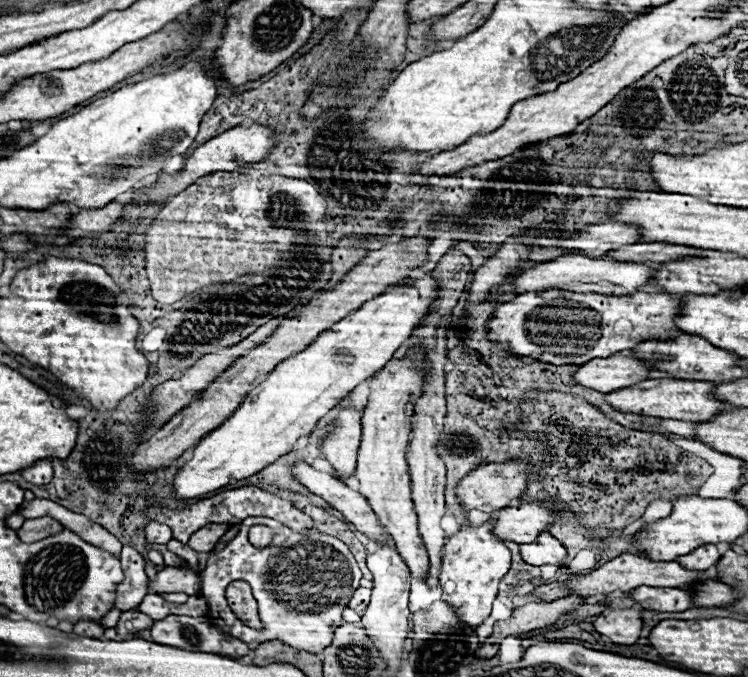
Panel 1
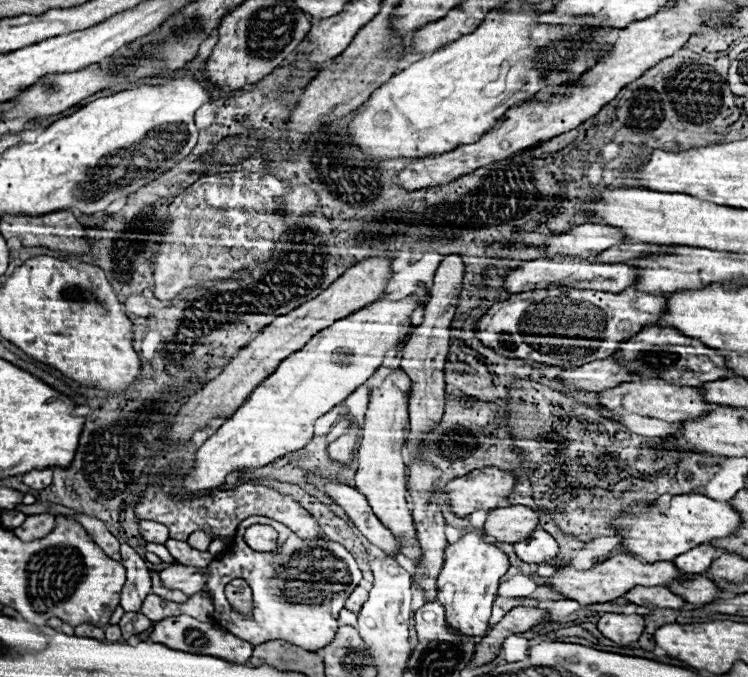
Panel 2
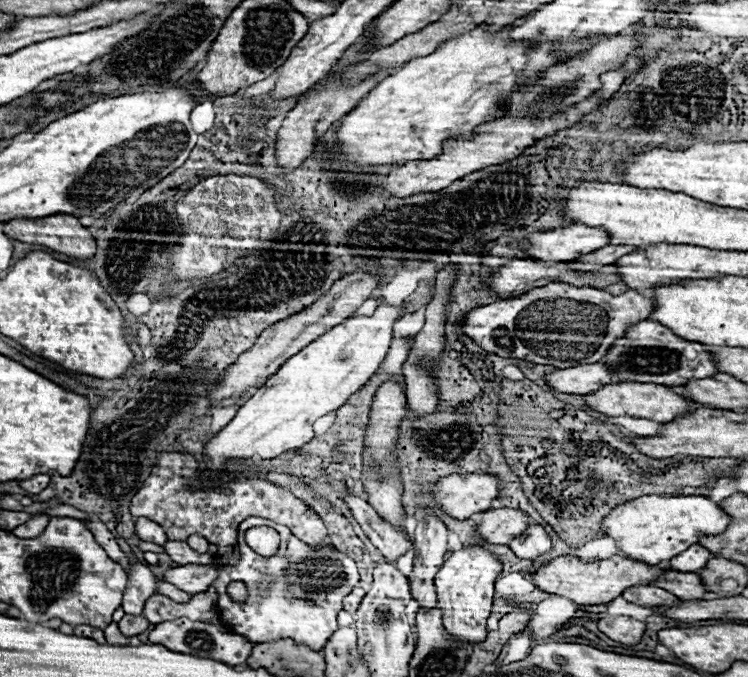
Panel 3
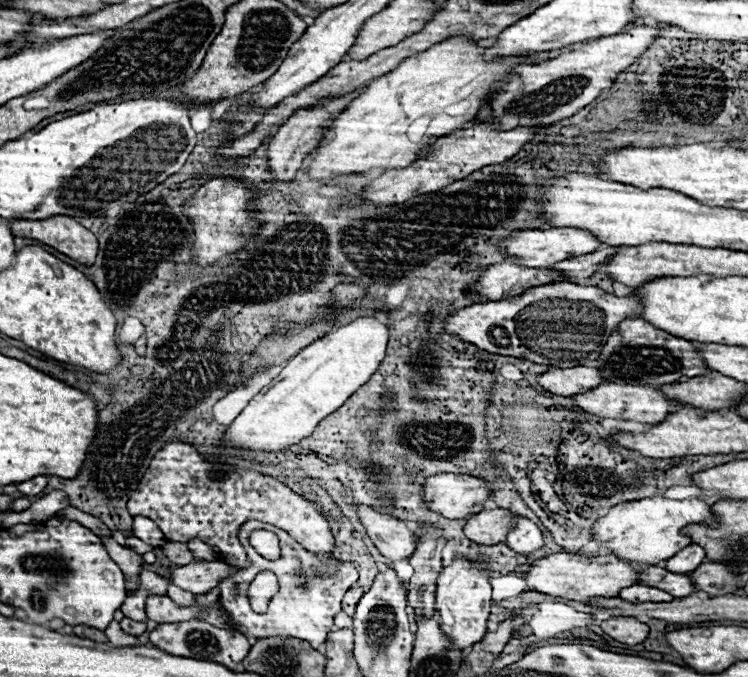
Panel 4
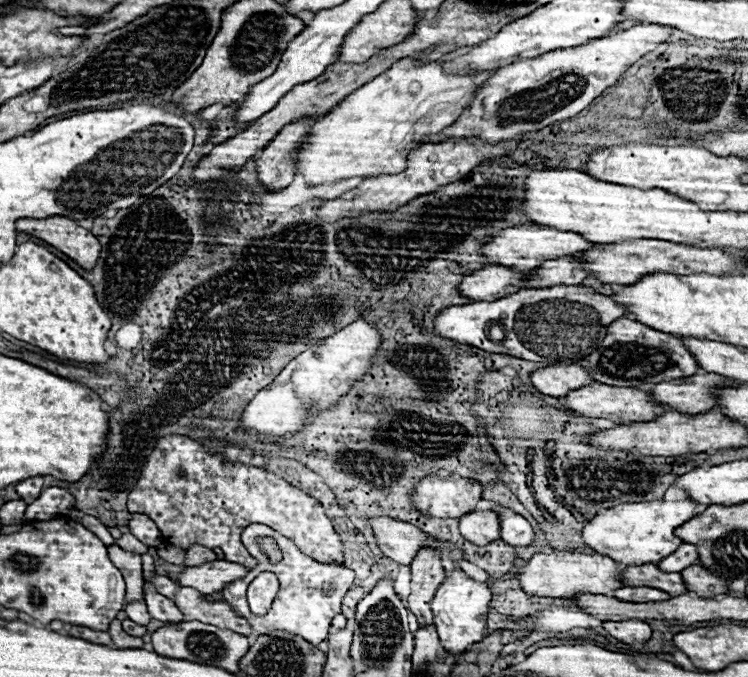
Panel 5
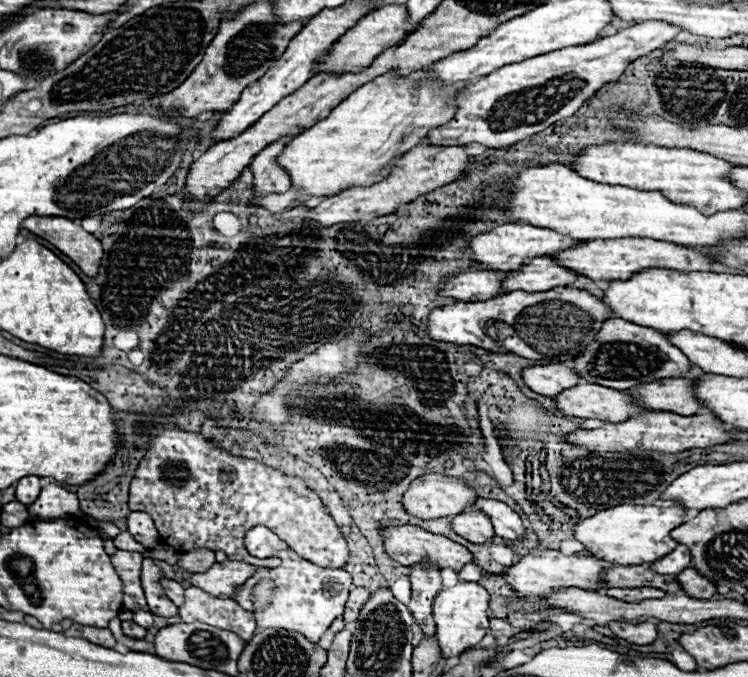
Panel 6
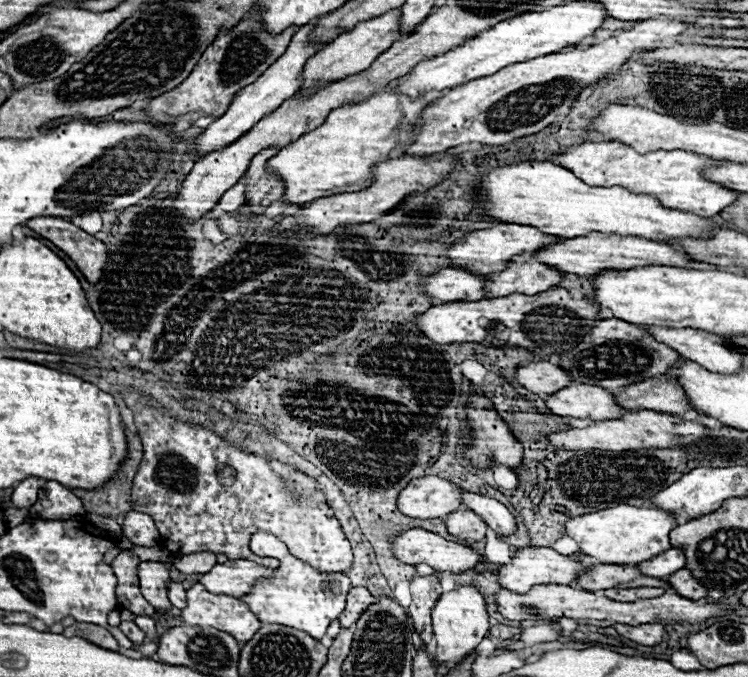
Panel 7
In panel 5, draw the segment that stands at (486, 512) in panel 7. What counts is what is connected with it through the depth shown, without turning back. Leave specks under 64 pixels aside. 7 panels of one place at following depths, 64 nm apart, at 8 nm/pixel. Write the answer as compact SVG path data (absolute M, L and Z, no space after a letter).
M480 500L476 506L476 510L492 510L498 512L502 518L502 540L514 548L526 548L534 542L534 528L530 526L530 522L526 518L522 518L520 514L512 512L510 508L498 506L495 502L489 500Z

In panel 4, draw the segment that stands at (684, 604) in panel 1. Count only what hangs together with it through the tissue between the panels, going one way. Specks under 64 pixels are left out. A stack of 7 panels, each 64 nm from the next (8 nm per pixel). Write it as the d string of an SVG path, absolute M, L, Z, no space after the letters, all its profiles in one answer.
M634 584L628 588L622 588L618 594L622 600L632 602L632 604L642 604L645 602L670 602L674 600L674 596L670 596L664 590L652 588L652 586L642 586L642 584Z

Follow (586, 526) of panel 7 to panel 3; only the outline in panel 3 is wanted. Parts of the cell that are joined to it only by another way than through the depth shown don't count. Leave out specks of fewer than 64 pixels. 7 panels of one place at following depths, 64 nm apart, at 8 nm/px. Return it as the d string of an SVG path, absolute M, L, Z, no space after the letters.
M642 496L616 506L604 518L602 530L616 540L616 546L624 556L646 564L660 564L662 560L672 560L692 544L698 544L700 536L722 534L728 524L730 516L706 496Z

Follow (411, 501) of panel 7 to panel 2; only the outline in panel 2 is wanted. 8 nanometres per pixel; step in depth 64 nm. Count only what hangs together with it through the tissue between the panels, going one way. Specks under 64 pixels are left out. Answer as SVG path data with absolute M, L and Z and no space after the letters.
M480 468L446 484L456 516L468 516L474 510L494 510L510 496L516 476L500 468Z

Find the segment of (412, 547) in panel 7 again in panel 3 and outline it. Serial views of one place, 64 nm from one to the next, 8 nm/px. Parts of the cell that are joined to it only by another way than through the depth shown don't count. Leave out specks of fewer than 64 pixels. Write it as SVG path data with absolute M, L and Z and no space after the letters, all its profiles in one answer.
M344 494L342 500L350 508L352 516L360 524L360 528L364 530L368 540L386 556L386 560L394 562L408 550L412 550L412 542L406 536L406 532L398 532L390 524L386 524L362 496Z

